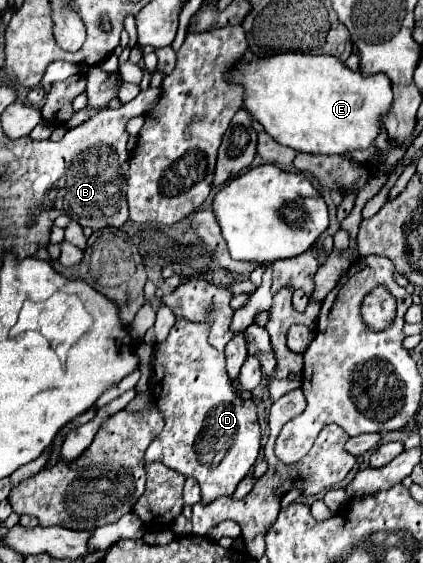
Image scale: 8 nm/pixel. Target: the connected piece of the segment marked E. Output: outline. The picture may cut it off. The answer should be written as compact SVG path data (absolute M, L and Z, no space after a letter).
M275 54L267 58L251 58L231 72L231 80L245 88L247 112L265 128L265 132L279 144L297 152L325 154L325 156L349 156L353 150L365 150L375 144L377 134L383 128L383 118L393 104L391 80L385 74L365 76L349 70L333 56L307 56L307 54Z

